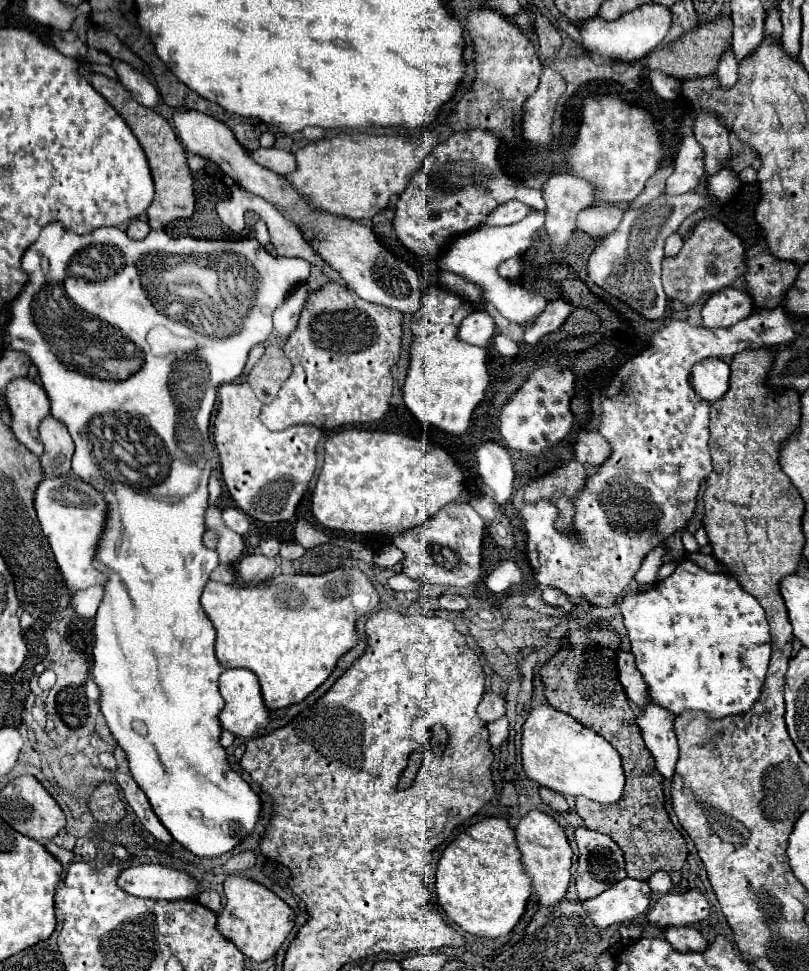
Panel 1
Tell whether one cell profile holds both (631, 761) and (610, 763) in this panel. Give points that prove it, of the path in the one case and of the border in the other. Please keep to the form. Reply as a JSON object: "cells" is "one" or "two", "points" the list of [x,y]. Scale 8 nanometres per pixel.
{"cells":"two","points":[[576,797],[589,798],[594,802],[602,804],[616,803],[623,797],[626,777],[622,768],[622,759],[618,751],[604,738]]}

